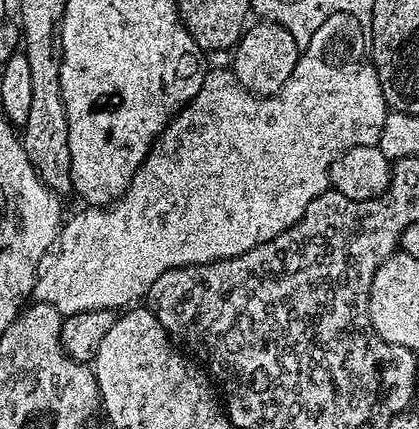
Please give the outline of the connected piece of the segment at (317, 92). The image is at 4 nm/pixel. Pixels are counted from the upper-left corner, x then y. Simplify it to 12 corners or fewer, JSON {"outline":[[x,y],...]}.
{"outline":[[229,68],[124,195],[67,216],[34,301],[125,310],[276,239],[377,145],[375,69]]}

